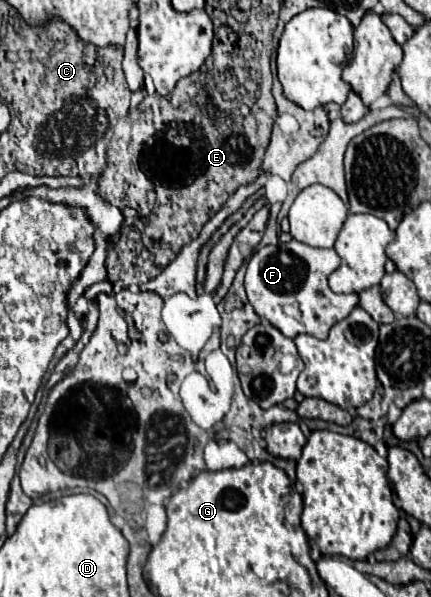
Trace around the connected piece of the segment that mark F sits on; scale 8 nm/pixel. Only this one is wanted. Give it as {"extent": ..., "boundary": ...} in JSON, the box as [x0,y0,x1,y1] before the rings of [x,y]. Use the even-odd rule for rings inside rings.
{"extent":[245,239,357,339],"boundary":[[[295,239],[289,243],[267,245],[253,253],[247,263],[245,291],[255,313],[277,327],[287,337],[297,337],[299,333],[309,333],[317,339],[325,339],[329,329],[345,319],[357,305],[357,295],[337,295],[327,285],[327,275],[339,267],[339,255],[333,249],[317,249],[303,245]],[[297,303],[301,309],[301,319],[289,317],[283,307]]]}

